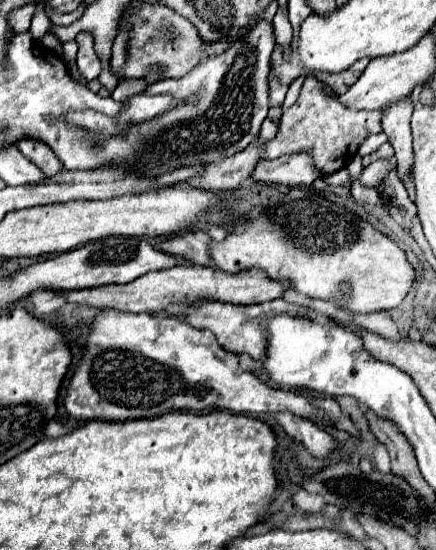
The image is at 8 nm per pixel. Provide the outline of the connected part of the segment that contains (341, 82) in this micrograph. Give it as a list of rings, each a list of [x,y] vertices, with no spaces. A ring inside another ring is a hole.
[[[364,57],[362,59],[358,59],[358,63],[354,63],[351,67],[344,71],[340,71],[340,73],[334,73],[334,75],[330,75],[330,73],[321,73],[316,72],[315,76],[320,79],[320,81],[326,81],[336,94],[344,94],[346,89],[349,89],[356,81],[358,81],[358,77],[362,75],[364,69],[366,69],[370,59]]]

